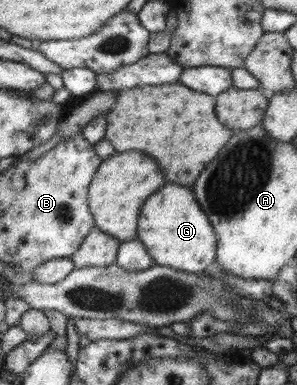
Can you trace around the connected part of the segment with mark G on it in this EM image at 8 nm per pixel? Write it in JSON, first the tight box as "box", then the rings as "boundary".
{"box":[137,184,218,273],"boundary":[[[165,184],[145,200],[138,220],[137,238],[145,245],[155,264],[193,273],[205,270],[205,266],[215,260],[218,243],[215,229],[195,200],[193,190],[179,184]]]}

